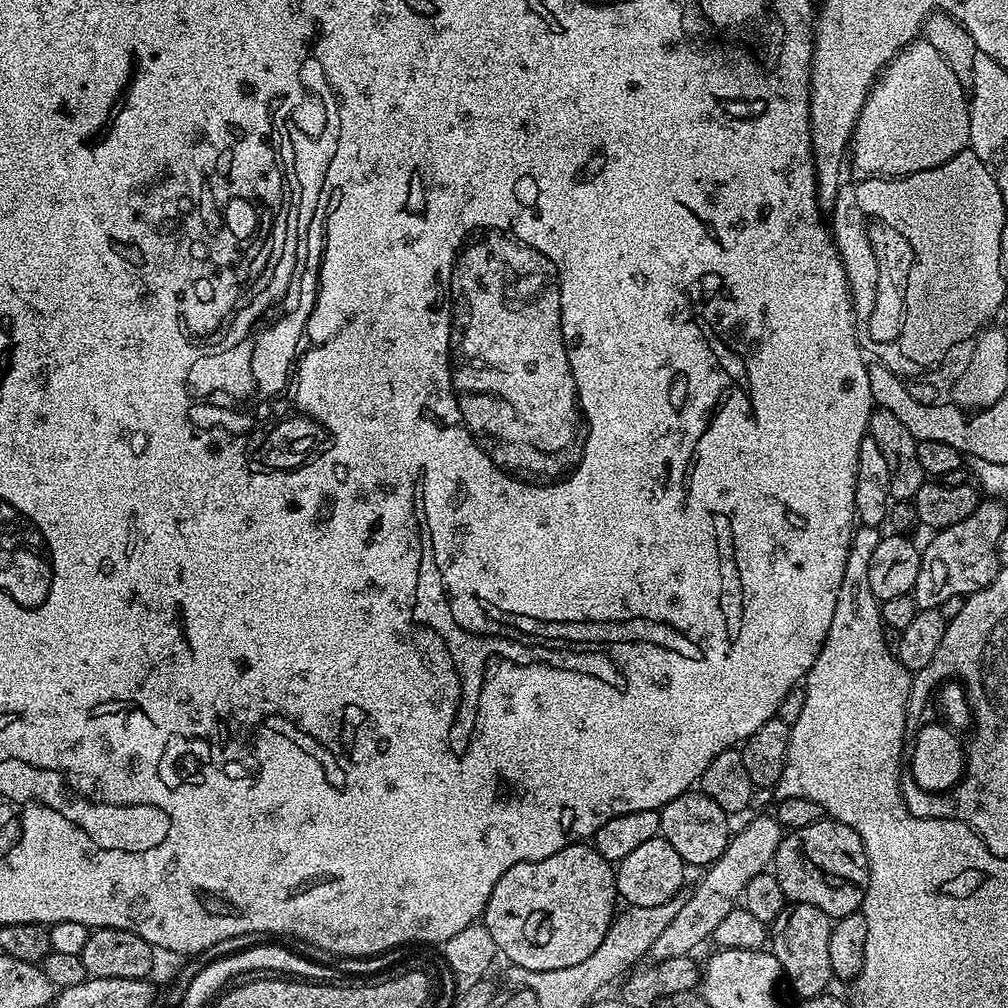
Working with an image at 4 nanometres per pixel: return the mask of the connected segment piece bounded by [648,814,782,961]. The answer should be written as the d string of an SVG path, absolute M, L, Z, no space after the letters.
M756 814L753 820L733 835L728 841L726 850L714 861L707 865L704 877L696 884L696 889L691 889L686 906L682 906L681 912L662 930L662 935L650 946L648 956L653 961L666 958L678 958L695 953L695 948L703 940L712 940L714 930L718 930L718 922L730 914L730 910L737 907L738 901L743 897L746 886L754 874L765 871L773 863L778 846L782 843L782 829L775 815Z

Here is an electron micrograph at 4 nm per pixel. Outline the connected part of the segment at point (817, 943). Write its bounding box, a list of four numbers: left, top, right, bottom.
[770,903,834,997]

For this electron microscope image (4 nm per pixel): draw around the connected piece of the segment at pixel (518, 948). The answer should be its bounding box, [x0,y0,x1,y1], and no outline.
[482,842,618,971]

